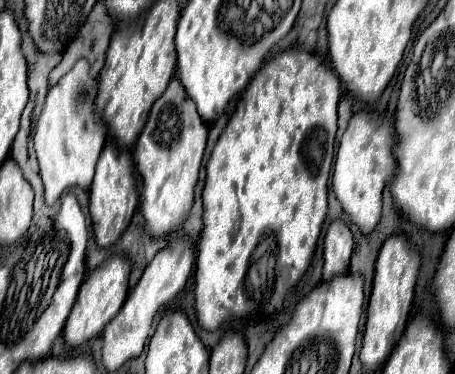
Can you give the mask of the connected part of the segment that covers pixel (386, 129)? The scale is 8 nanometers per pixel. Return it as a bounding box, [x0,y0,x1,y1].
[332,111,396,233]

